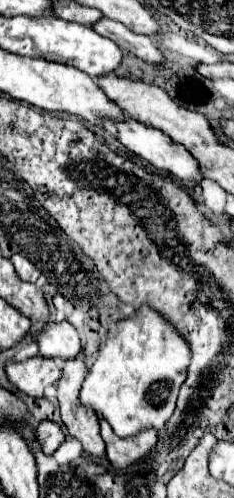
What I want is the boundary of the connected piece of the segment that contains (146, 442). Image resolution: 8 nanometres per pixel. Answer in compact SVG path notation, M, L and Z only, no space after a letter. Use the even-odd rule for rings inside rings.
M99 417L99 423L101 423L101 437L107 445L107 459L117 469L127 469L129 465L137 463L137 459L143 459L145 455L149 455L157 445L155 429L145 429L135 437L119 439L105 419Z

